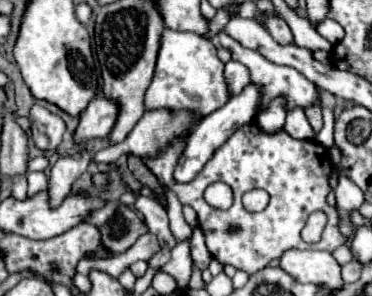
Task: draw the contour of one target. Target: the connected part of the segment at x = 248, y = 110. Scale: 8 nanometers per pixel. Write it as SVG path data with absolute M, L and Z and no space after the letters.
M248 84L238 96L230 98L222 108L214 110L212 114L208 114L188 136L186 140L186 146L178 158L178 164L174 168L174 180L180 182L180 184L186 184L186 182L192 182L196 178L196 174L202 170L202 166L214 156L214 152L244 124L250 124L256 116L256 106L258 106L258 100L260 100L260 86L256 84Z

